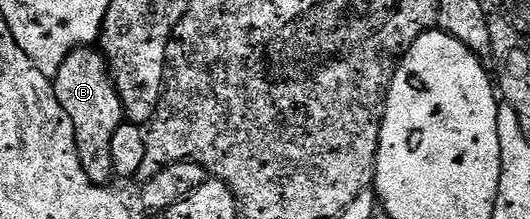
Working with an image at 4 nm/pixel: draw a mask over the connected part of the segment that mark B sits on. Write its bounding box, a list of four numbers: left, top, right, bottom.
[53,46,125,187]

